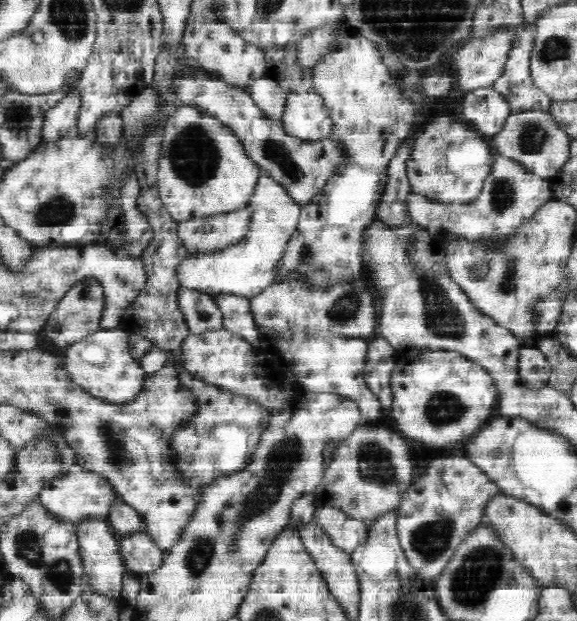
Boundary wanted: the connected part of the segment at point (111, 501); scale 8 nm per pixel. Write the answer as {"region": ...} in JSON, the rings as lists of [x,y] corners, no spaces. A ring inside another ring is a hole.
{"region":[[[80,469],[61,478],[46,479],[39,491],[39,500],[46,509],[59,515],[61,519],[69,519],[76,524],[86,515],[107,516],[111,512],[112,506],[121,500],[121,493],[111,479],[105,477],[103,473],[98,473],[94,469]]]}

